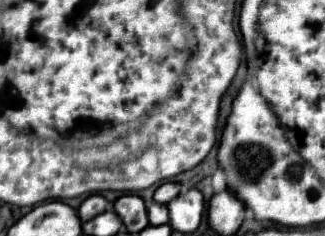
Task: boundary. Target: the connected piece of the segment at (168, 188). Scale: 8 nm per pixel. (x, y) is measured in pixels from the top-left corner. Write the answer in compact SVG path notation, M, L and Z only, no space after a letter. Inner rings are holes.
M163 183L157 191L155 191L155 201L157 203L169 203L171 199L175 199L181 191L181 185L179 183Z

